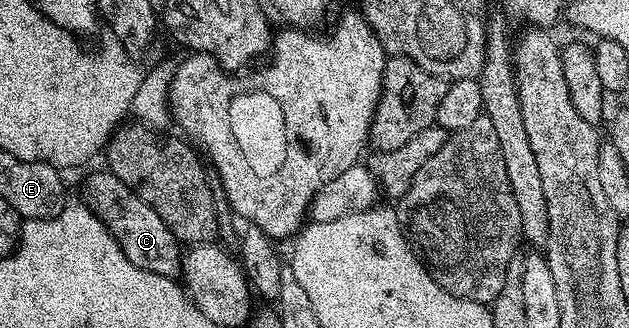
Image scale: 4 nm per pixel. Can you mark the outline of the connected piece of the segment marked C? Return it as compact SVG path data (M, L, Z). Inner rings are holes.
M108 169L101 170L92 172L86 179L84 199L90 210L112 232L122 246L124 257L128 257L132 265L140 265L140 269L148 269L157 275L177 276L182 270L184 254L180 240L164 221L160 221L160 213L156 213L148 201L140 201L140 197L136 197L136 193L132 193L132 189Z

